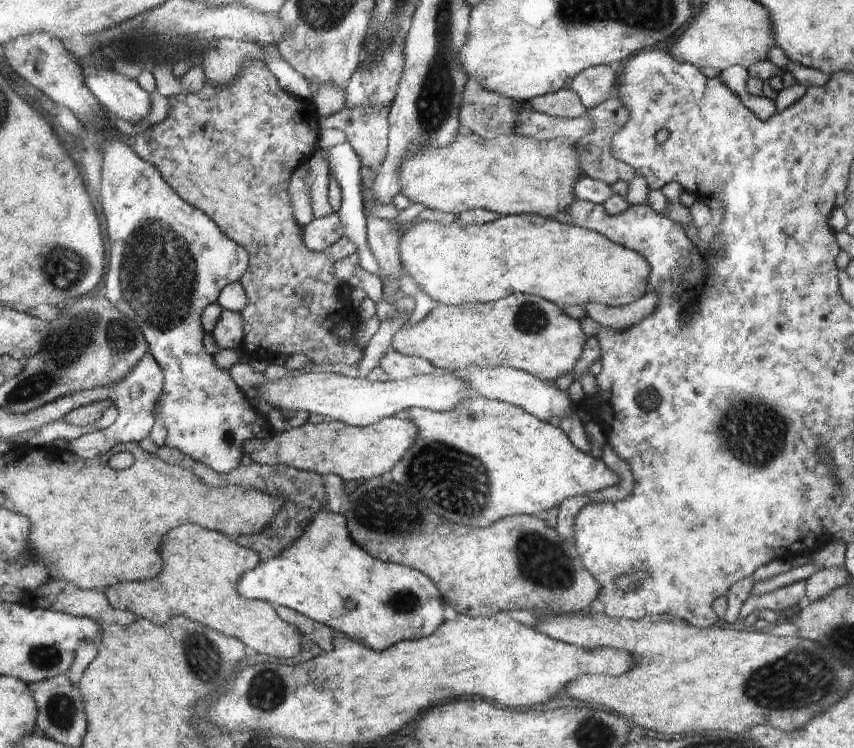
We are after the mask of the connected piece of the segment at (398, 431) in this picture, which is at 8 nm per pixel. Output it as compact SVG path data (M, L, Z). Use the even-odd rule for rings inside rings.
M385 417L374 425L354 427L336 420L322 424L305 423L292 427L266 440L248 440L244 454L260 465L283 465L300 471L313 471L318 475L337 475L350 486L372 477L382 477L412 446L419 430L410 420Z

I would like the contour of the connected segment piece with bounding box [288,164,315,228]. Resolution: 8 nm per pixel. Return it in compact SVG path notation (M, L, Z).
M306 164L300 165L291 175L288 188L291 194L294 218L302 228L306 227L315 219L311 208L309 191L305 184L308 172L309 169Z

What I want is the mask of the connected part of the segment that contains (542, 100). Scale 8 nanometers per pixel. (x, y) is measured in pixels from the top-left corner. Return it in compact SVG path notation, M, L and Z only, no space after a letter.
M568 89L532 98L527 102L527 106L538 113L564 118L584 117L587 110L579 95Z

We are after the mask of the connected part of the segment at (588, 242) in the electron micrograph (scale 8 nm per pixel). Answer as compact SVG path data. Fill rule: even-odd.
M538 214L524 216L502 216L496 222L482 226L461 226L457 221L439 224L422 220L400 241L401 264L413 277L418 288L434 302L442 304L464 304L464 302L496 302L514 292L526 292L534 296L548 298L556 306L582 306L586 302L627 306L639 301L647 293L651 266L628 247L611 242L598 232L570 224L560 224L555 219L548 220Z

